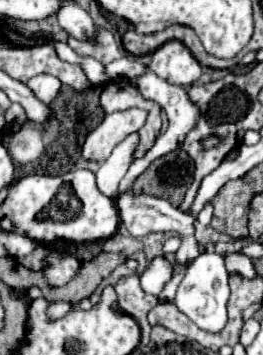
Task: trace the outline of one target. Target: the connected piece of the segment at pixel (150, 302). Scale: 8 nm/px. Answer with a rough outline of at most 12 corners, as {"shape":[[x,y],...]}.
{"shape":[[136,275],[114,285],[118,307],[134,315],[140,327],[150,327],[148,311],[158,303],[140,289]]}

